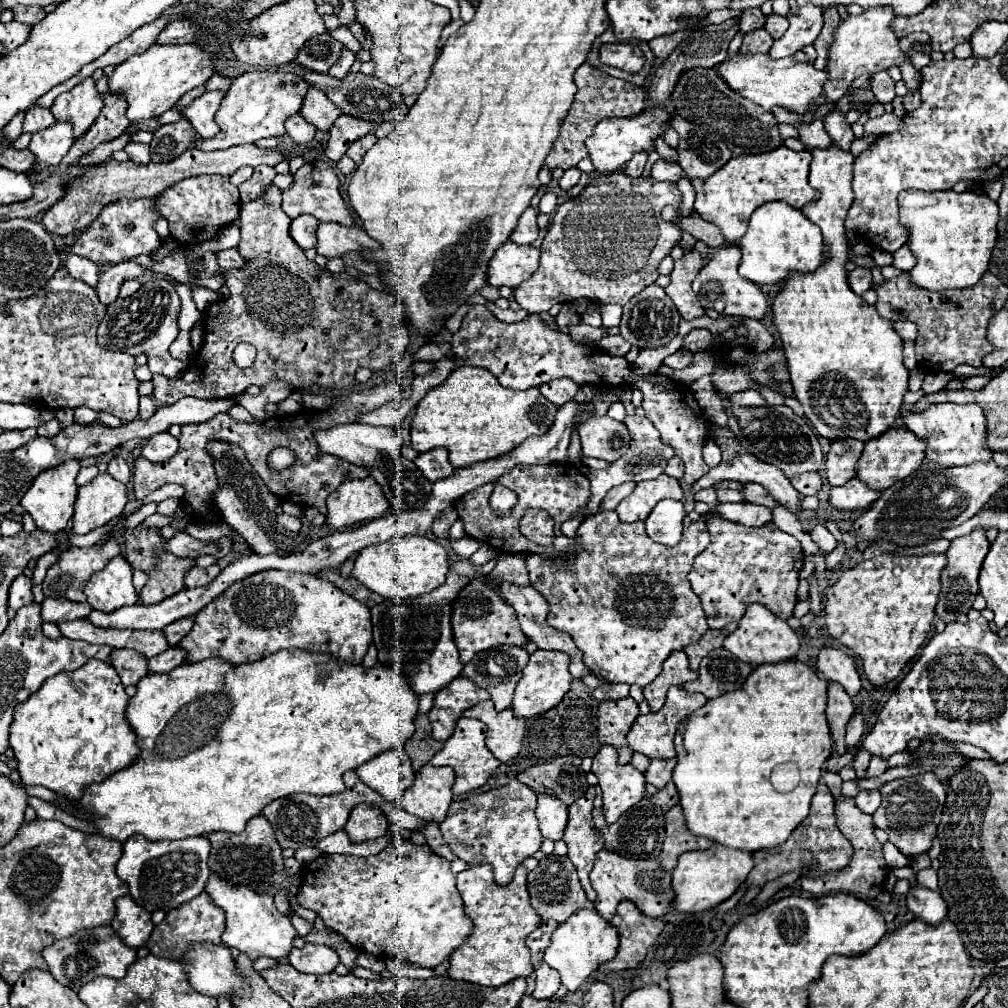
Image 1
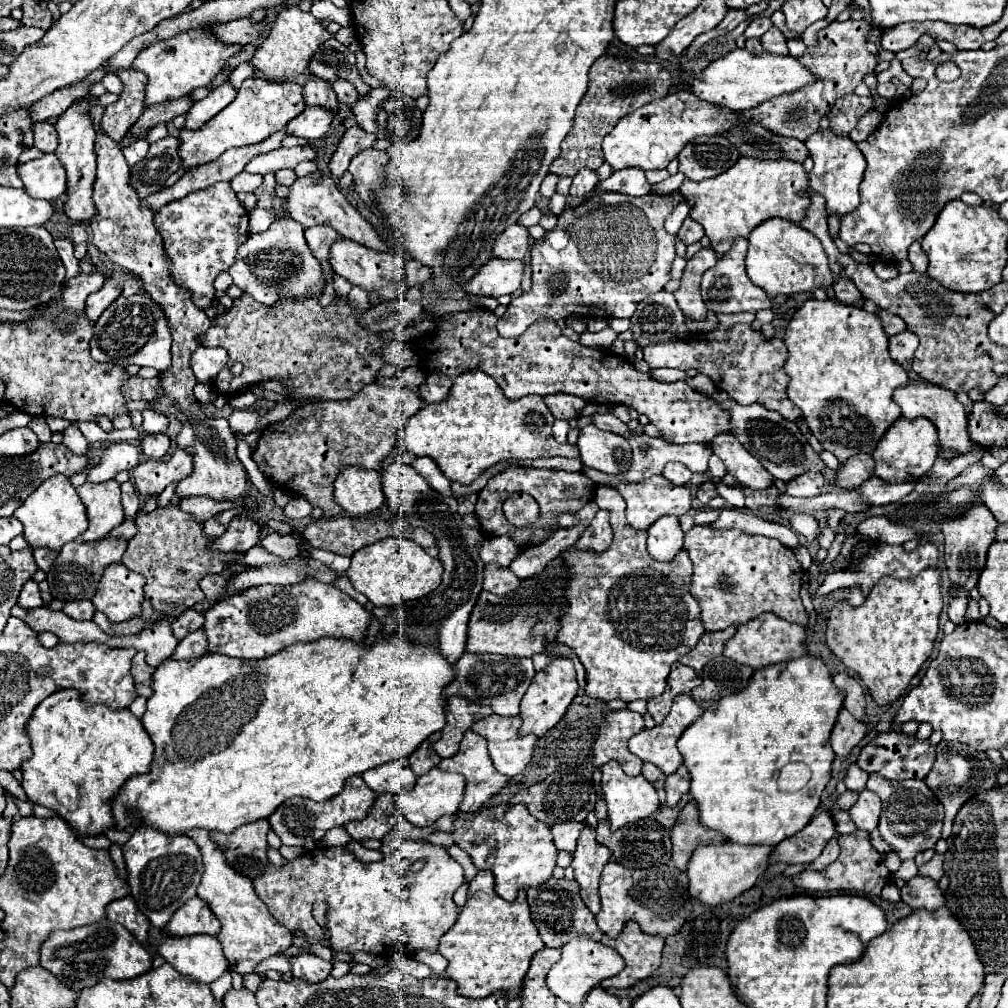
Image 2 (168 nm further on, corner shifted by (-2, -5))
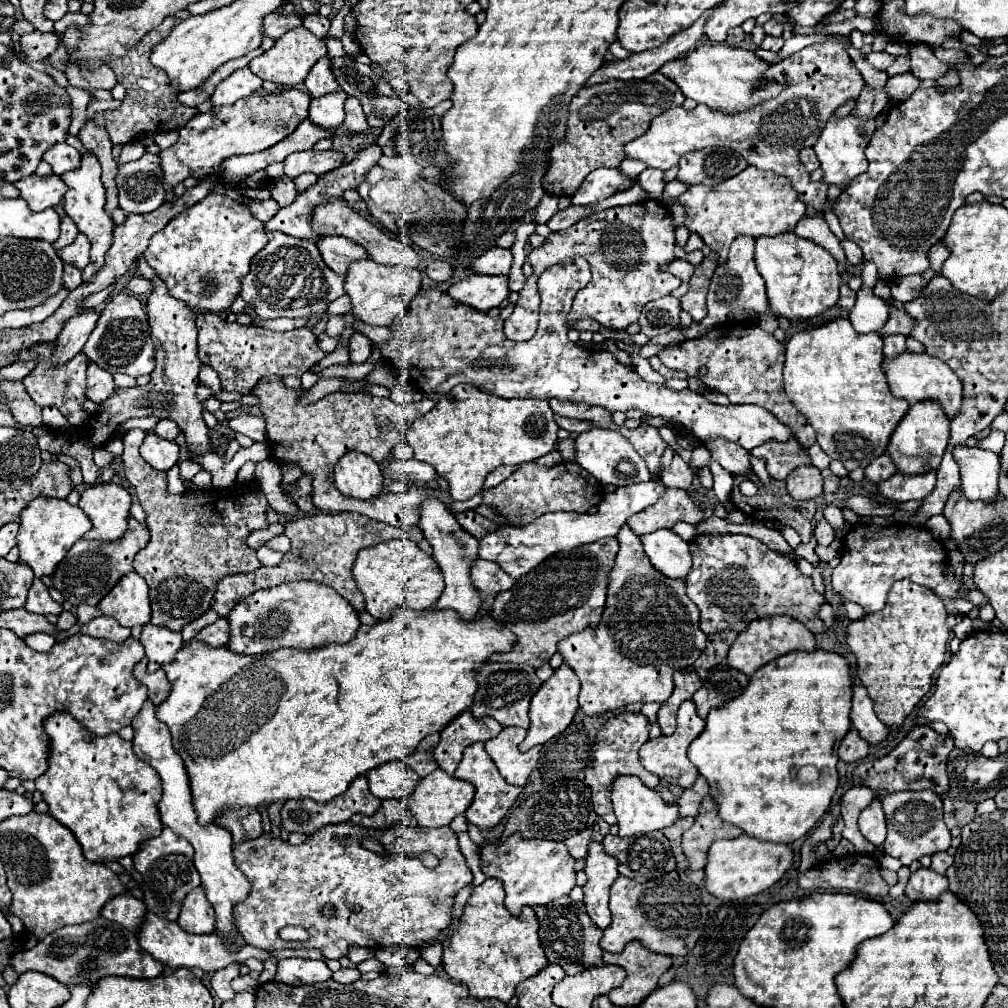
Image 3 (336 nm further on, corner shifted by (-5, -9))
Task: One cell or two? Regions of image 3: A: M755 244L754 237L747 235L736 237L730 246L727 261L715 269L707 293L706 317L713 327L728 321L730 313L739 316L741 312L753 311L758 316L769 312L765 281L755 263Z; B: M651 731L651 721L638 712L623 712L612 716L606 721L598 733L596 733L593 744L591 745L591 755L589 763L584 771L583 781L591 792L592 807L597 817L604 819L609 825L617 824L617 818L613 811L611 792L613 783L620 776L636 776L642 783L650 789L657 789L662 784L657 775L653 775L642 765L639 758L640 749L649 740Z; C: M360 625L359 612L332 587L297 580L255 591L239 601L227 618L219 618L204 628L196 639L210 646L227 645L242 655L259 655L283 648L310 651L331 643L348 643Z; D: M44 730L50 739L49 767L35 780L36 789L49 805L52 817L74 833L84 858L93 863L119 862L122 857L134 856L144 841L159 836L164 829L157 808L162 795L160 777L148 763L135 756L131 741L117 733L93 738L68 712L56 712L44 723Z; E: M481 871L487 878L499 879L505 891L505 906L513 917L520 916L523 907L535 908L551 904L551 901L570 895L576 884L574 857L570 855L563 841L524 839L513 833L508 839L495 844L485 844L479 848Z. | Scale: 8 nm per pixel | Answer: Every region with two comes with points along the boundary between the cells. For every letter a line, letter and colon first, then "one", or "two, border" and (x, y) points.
A: one
B: one
C: two, border (227, 618), (229, 624), (227, 644)
D: one
E: one

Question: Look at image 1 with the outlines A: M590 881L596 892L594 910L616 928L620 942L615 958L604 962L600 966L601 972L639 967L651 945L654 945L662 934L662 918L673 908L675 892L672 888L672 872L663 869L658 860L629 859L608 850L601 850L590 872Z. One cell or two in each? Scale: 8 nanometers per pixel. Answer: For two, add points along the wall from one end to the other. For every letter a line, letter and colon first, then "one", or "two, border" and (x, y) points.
A: two, border (661, 919), (645, 915), (632, 901), (624, 899), (617, 906), (610, 922)

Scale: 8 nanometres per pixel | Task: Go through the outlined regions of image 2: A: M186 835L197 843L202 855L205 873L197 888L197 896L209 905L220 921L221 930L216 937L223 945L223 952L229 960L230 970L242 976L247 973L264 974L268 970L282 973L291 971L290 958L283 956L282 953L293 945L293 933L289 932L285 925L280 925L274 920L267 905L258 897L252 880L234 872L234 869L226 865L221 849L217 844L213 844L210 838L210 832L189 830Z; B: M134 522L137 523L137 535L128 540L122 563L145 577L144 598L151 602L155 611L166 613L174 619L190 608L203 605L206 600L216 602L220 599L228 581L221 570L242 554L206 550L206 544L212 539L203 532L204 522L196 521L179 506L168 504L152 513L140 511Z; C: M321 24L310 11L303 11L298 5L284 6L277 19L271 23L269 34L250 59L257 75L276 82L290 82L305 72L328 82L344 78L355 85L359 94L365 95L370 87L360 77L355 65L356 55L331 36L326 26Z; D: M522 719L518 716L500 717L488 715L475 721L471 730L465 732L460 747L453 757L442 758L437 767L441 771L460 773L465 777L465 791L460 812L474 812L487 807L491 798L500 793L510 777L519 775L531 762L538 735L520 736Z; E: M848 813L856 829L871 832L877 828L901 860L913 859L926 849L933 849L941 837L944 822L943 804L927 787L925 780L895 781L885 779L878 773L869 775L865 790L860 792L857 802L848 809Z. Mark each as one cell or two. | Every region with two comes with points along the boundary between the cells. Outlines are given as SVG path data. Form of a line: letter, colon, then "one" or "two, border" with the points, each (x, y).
A: two, border (281, 955), (274, 954), (268, 956), (254, 969), (254, 972)
B: two, border (220, 574), (212, 572), (206, 574), (198, 581), (198, 587), (205, 600)
C: two, border (331, 37), (316, 49), (308, 63), (308, 71)
D: two, border (471, 730), (484, 738), (487, 742), (487, 752), (492, 764), (508, 777)
E: two, border (865, 790), (868, 789), (874, 792), (880, 800), (881, 809), (877, 827)

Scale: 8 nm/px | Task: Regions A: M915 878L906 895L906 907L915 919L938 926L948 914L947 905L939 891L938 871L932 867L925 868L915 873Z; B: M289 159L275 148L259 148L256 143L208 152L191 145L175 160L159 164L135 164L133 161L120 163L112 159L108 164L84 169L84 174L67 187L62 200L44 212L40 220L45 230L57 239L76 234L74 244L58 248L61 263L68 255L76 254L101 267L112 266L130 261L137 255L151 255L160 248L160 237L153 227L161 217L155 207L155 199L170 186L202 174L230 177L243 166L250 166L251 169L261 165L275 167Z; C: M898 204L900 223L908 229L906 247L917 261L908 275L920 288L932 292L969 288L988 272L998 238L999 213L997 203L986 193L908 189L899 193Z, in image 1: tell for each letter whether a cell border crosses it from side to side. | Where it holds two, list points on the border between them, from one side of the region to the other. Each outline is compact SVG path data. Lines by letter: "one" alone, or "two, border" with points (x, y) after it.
A: two, border (915, 883), (927, 887), (939, 892)
B: two, border (154, 199), (140, 196), (112, 201), (90, 224), (76, 234)
C: one

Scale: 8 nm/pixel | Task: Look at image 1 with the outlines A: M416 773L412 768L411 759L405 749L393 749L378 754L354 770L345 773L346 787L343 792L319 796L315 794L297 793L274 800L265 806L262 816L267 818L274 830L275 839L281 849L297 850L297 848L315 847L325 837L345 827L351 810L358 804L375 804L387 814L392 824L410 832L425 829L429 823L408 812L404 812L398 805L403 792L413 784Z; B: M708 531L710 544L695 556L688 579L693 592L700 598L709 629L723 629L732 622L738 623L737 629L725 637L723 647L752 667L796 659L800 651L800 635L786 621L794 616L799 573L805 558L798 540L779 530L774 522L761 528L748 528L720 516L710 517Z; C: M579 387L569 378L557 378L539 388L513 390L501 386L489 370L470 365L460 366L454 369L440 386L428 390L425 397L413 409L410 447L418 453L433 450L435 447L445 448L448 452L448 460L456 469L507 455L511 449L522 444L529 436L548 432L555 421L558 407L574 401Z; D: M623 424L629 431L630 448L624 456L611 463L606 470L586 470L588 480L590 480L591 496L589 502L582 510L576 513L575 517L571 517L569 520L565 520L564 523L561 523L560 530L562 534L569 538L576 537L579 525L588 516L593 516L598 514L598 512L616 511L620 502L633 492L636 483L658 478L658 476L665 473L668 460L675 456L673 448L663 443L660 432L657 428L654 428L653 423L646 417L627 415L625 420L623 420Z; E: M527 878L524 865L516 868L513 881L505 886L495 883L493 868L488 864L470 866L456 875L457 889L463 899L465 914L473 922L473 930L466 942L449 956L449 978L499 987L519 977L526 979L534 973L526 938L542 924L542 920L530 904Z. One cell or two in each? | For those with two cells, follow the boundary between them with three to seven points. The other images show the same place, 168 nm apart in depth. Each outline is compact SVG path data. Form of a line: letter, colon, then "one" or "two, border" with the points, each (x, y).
A: two, border (355, 771), (356, 775), (365, 784), (374, 789), (387, 802), (397, 805)
B: two, border (785, 621), (762, 603), (754, 602), (746, 609), (737, 622)
C: two, border (539, 388), (538, 390), (546, 399), (558, 406)
D: two, border (636, 482), (624, 481), (614, 485), (600, 501), (598, 511)
E: one

